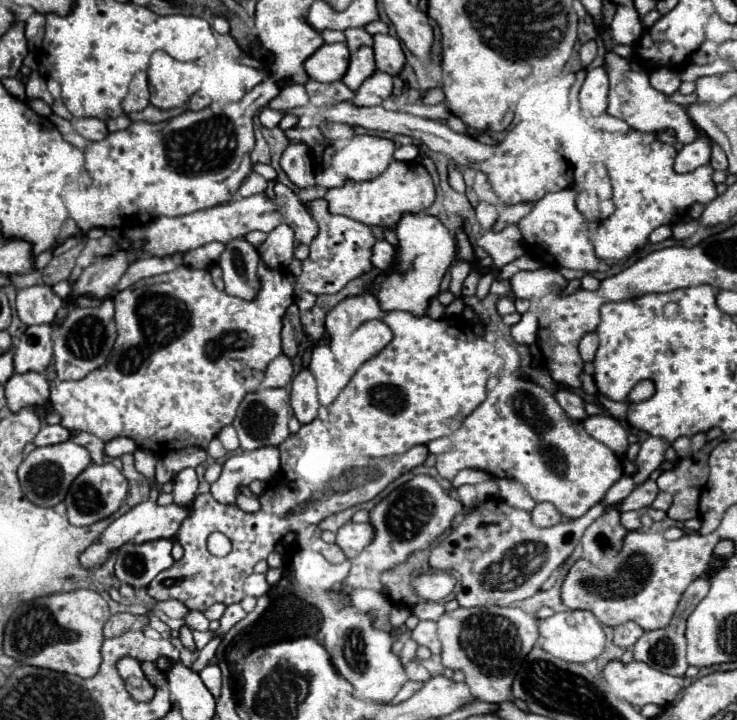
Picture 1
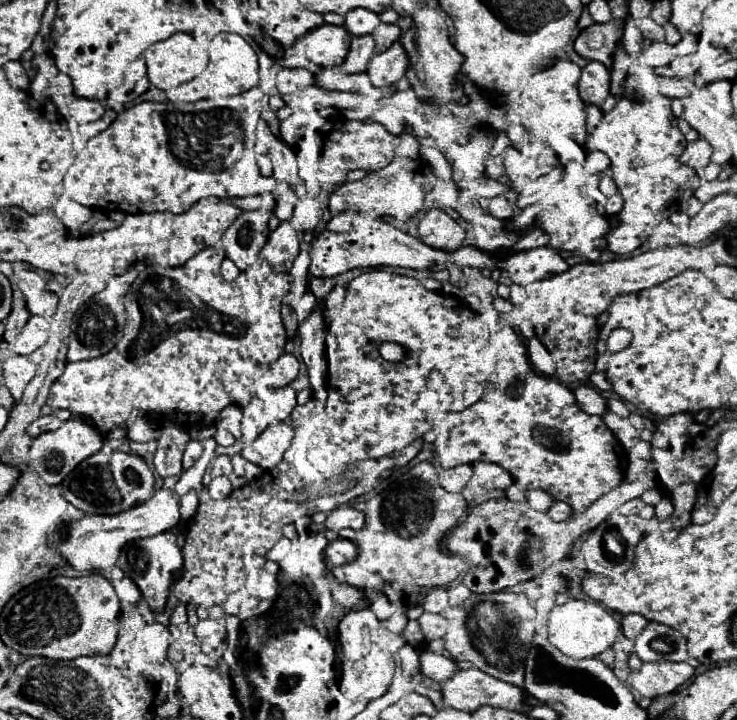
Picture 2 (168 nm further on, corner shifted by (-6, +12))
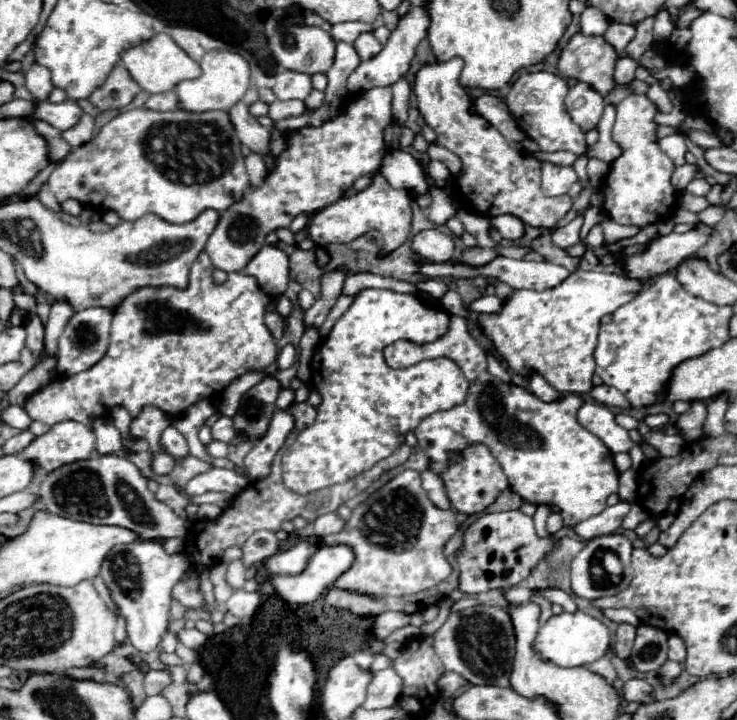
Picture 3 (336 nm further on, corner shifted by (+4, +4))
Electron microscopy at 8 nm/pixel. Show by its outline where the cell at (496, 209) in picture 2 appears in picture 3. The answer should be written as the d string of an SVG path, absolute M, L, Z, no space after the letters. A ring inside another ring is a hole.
M496 216L496 218L490 220L490 224L492 224L492 226L502 234L502 238L506 238L506 240L520 240L520 238L524 236L524 232L526 232L524 224L522 224L518 218L514 218L514 216Z

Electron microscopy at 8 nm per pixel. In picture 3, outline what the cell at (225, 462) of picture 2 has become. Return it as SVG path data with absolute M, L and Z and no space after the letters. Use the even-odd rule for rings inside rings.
M210 468L208 472L192 478L188 484L182 486L182 490L188 496L198 496L210 490L216 492L228 492L232 496L238 496L246 486L250 484L246 474L238 474L234 470L226 470L226 468Z

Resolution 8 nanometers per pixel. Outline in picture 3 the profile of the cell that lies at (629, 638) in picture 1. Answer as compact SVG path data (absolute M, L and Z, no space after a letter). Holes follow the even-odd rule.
M620 624L616 630L616 644L614 644L614 654L622 660L630 658L632 646L634 646L634 638L636 638L636 628L630 624Z

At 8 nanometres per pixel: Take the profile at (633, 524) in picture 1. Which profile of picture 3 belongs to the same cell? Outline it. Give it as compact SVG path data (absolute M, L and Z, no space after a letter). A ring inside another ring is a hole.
M618 502L614 506L608 506L604 512L580 522L578 526L574 526L574 532L584 538L584 540L592 540L596 536L604 536L604 534L612 534L620 528L624 516L628 514L630 504L628 502Z

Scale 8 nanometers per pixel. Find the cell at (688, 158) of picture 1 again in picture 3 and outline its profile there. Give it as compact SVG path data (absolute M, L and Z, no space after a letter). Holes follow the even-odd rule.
M684 164L684 166L676 168L674 174L672 174L672 186L678 192L682 192L688 186L688 182L694 178L694 172L696 172L696 168L692 164Z

